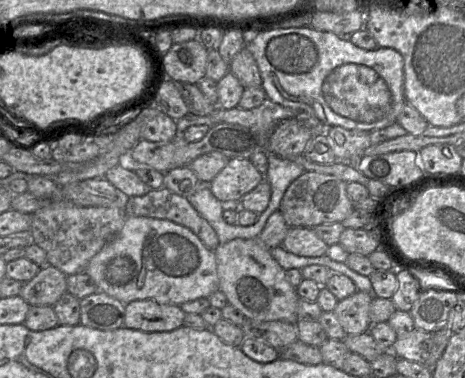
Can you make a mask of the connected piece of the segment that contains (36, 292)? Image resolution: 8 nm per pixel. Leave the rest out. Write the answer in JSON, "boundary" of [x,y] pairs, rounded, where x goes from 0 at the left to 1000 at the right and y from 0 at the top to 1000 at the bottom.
{"boundary":[[[112,701],[86,706],[41,780],[67,810],[114,810],[144,770],[144,728]]]}

